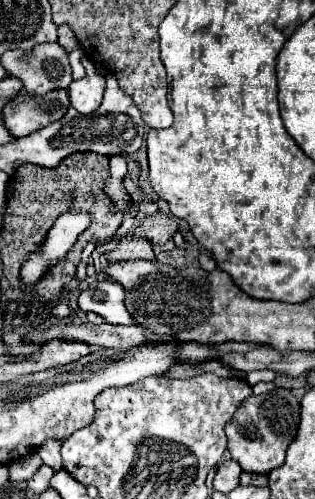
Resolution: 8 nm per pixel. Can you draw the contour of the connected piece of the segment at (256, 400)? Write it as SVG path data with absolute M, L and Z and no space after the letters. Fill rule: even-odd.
M275 388L261 396L249 396L225 426L227 448L231 458L241 464L245 472L269 474L285 462L287 446L293 442L299 428L299 400L287 388Z

